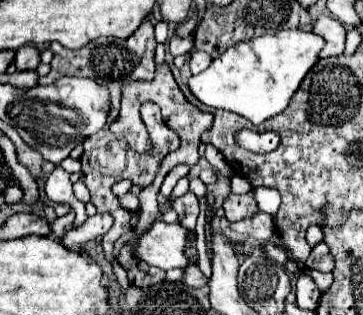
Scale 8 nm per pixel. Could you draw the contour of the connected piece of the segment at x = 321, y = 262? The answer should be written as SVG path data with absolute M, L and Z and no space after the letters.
M322 241L317 246L313 246L311 254L304 265L311 270L331 272L333 270L333 258L331 258L331 254L327 250L327 244Z

